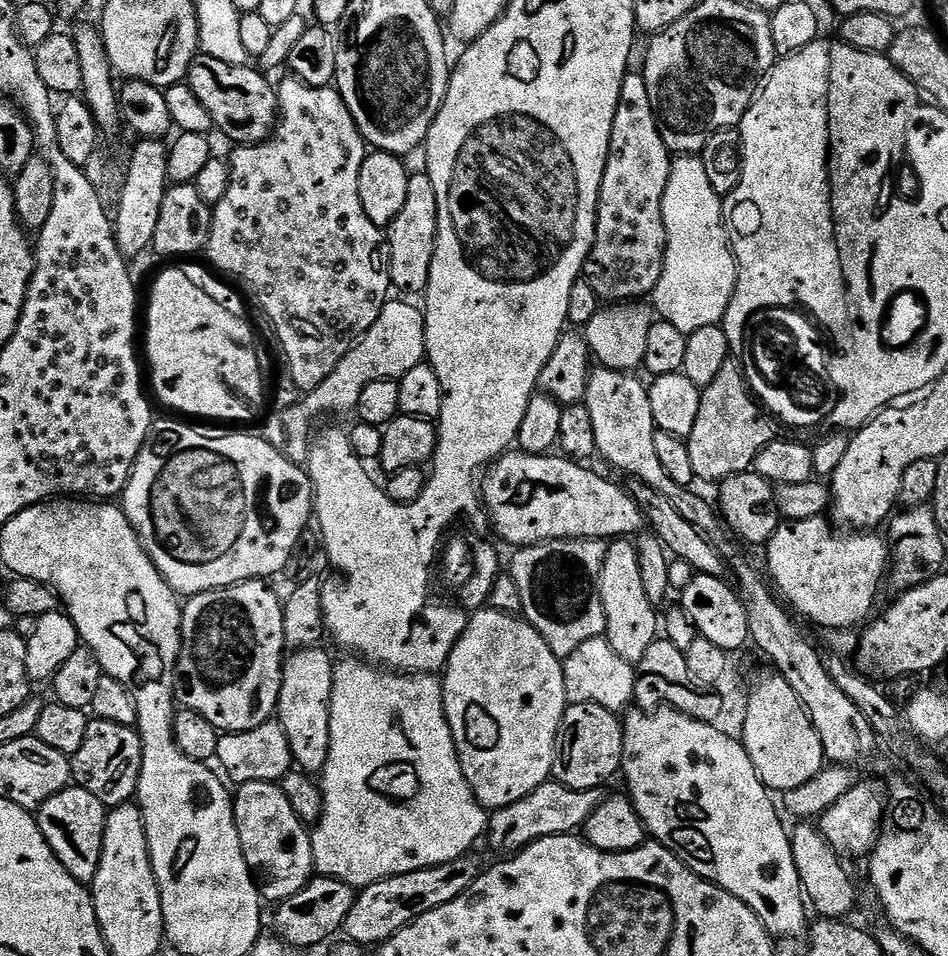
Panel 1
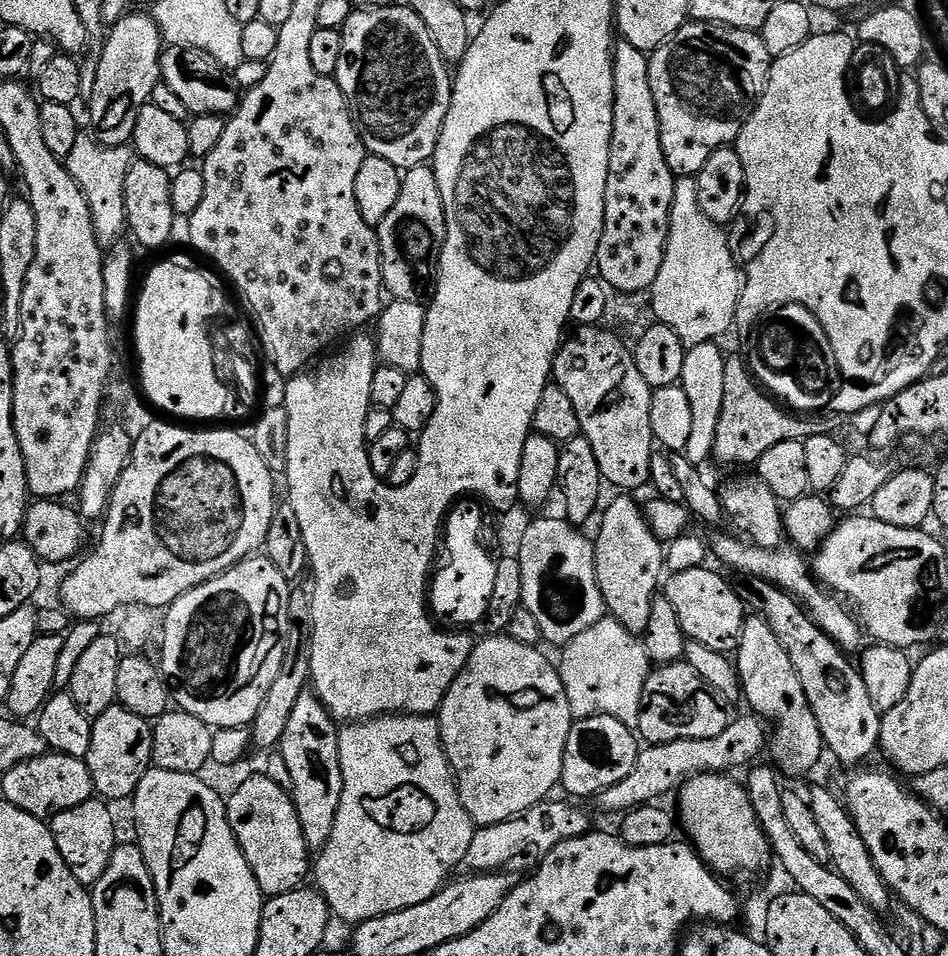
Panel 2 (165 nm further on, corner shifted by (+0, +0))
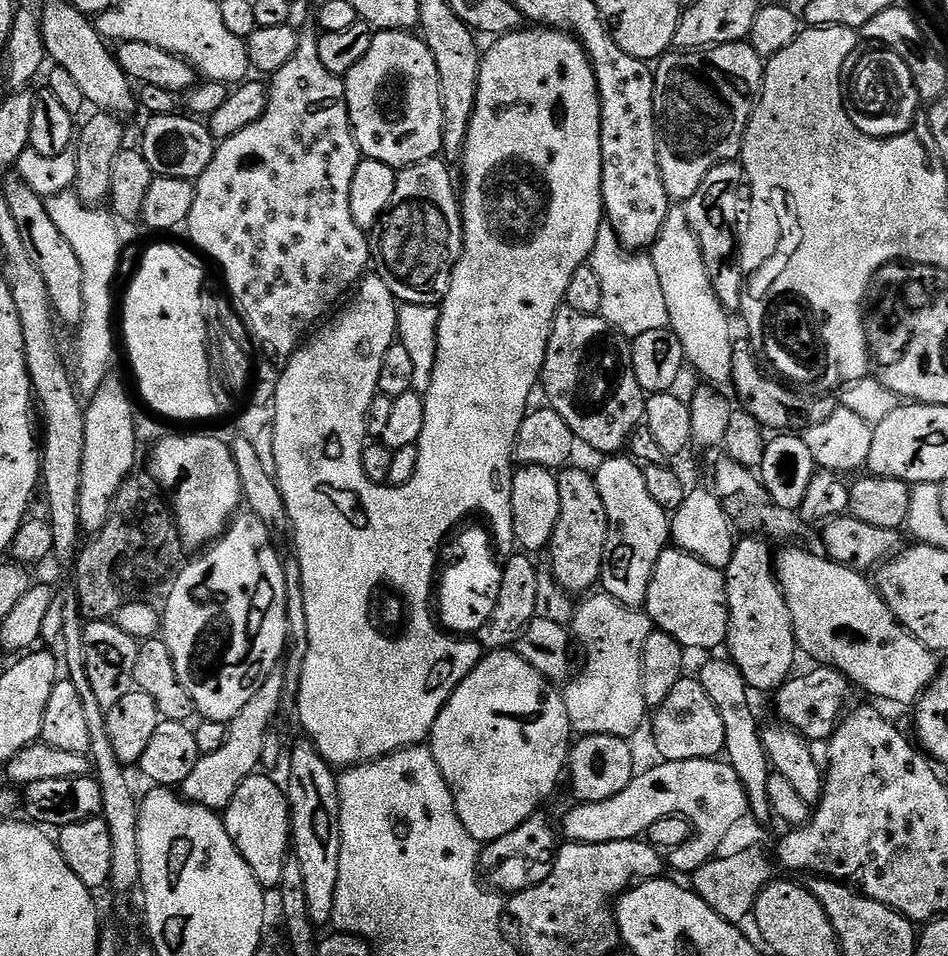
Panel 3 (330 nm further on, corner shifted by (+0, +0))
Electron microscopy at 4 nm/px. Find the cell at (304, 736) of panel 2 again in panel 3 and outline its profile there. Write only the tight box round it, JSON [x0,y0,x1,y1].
[286,738,340,926]

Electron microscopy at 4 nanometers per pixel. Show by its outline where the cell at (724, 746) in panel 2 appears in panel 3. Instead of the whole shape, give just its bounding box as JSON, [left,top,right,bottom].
[775,666,850,742]

